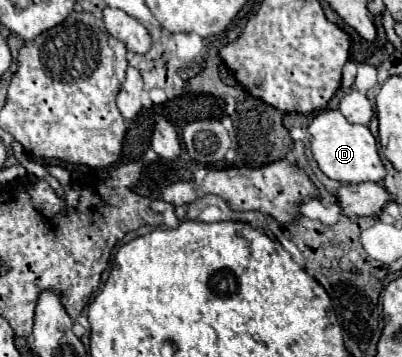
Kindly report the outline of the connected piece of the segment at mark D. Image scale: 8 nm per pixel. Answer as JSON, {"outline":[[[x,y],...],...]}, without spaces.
{"outline":[[[328,109],[314,117],[314,121],[308,125],[308,133],[312,135],[310,149],[314,161],[318,163],[322,173],[328,175],[330,179],[336,179],[340,183],[366,183],[366,181],[380,183],[384,179],[386,171],[378,155],[376,139],[368,127],[352,125],[340,111]]]}

